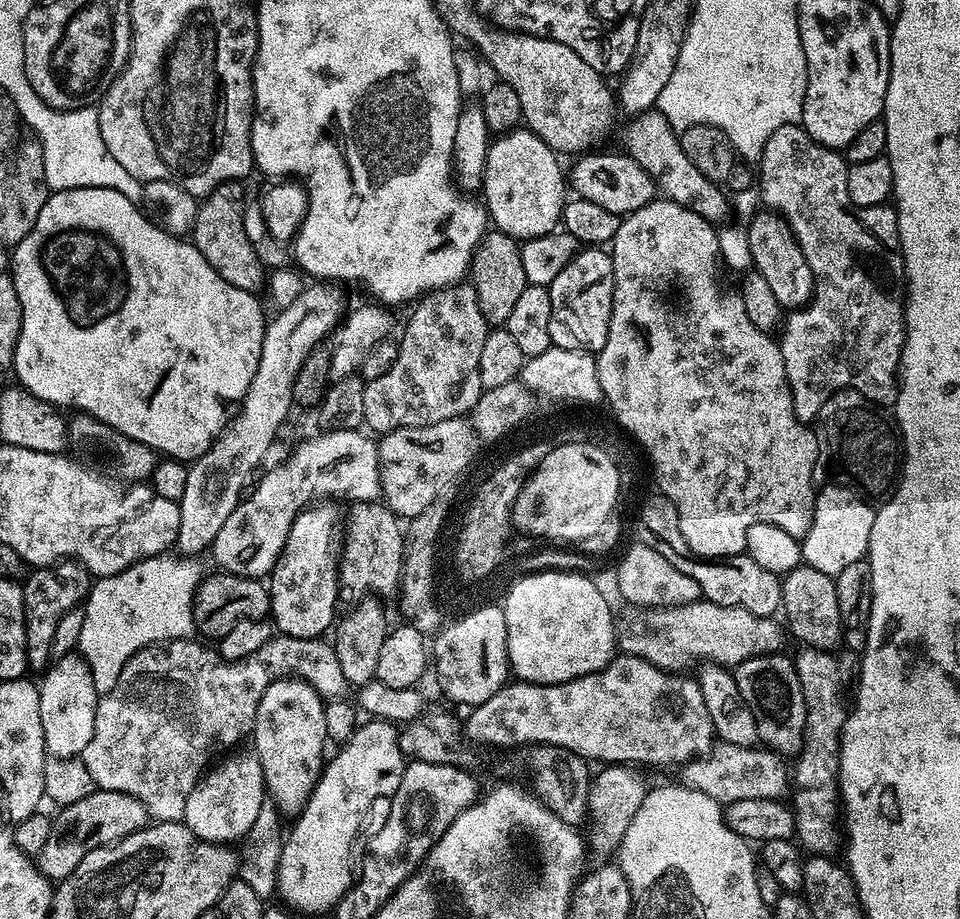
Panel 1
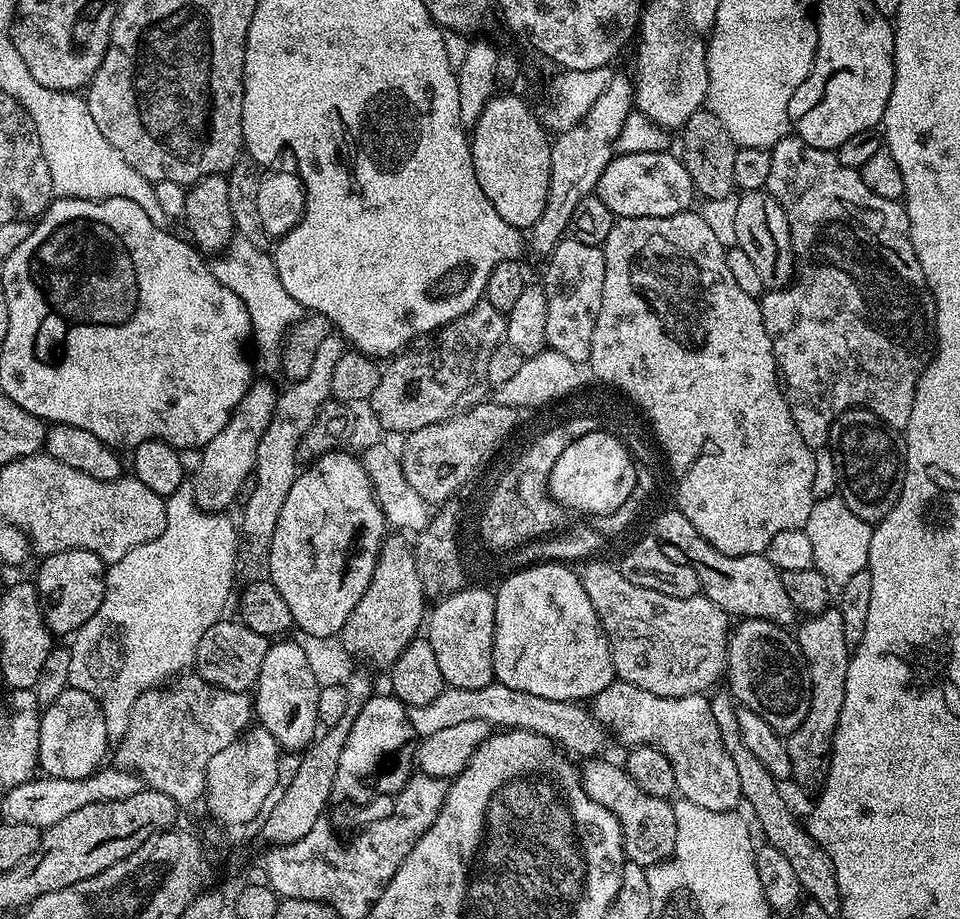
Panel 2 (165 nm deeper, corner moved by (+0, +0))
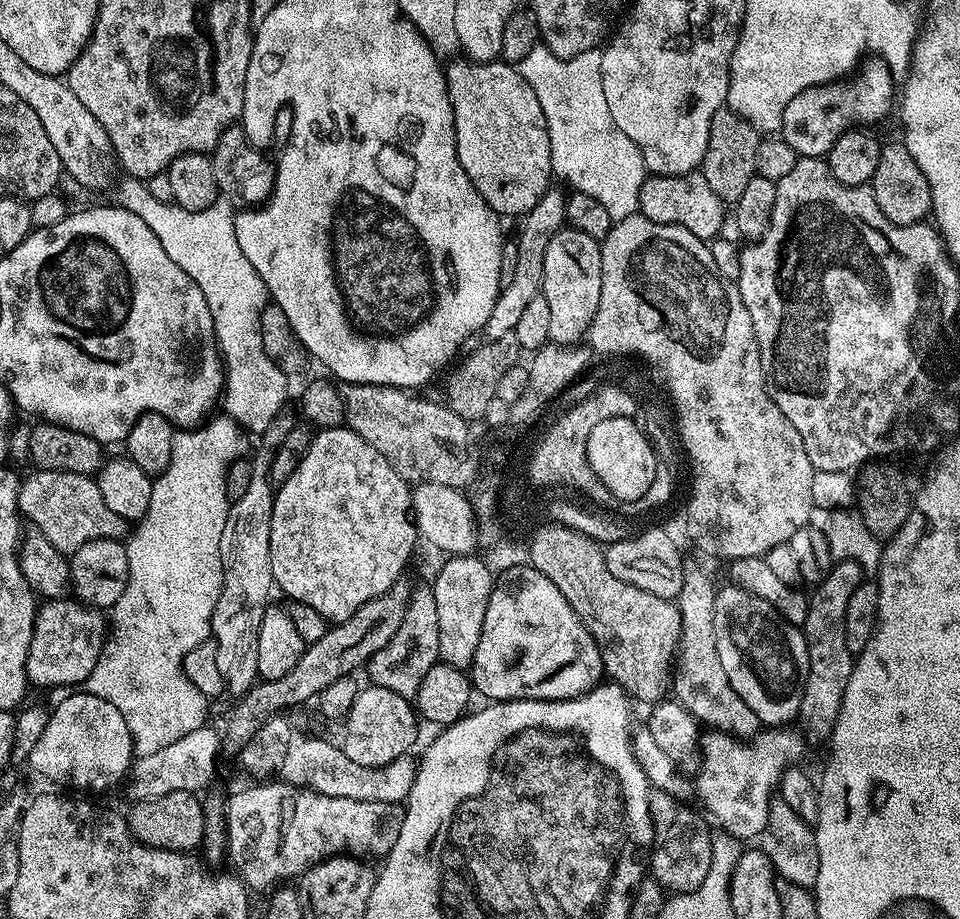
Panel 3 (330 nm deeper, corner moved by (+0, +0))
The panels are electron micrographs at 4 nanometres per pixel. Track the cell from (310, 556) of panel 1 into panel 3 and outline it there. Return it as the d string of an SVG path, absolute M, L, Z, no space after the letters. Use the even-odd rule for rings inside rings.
M347 426L317 431L311 442L308 443L304 455L297 460L296 468L290 474L290 478L286 478L286 482L275 489L272 497L270 570L275 587L279 591L281 588L288 600L306 602L306 606L314 606L314 610L318 610L318 614L322 614L329 622L339 622L350 618L350 614L354 614L354 610L358 610L358 606L362 606L366 602L370 602L370 598L378 598L378 594L390 590L390 586L394 586L394 582L405 575L404 567L407 566L408 559L411 558L412 551L416 548L416 540L418 541L418 533L412 514L412 488L409 481L400 476L398 470L394 470L394 466L390 466L390 462L386 462L386 458L382 458L382 454L378 454L378 450L374 450L374 446L367 444L359 434Z

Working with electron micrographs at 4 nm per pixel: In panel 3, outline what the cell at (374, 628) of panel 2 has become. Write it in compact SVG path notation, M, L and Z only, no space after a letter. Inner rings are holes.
M413 587L412 597L406 606L406 616L402 618L402 626L398 626L398 634L390 638L390 642L368 659L369 685L394 690L408 701L415 701L418 688L422 686L422 678L426 678L430 666L434 666L440 660L438 650L438 605L434 602L434 594L431 587Z

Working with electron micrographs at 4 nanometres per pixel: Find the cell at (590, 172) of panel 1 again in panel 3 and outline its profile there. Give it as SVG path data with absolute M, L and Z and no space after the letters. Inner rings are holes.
M700 170L687 172L684 176L649 175L640 191L639 215L650 218L656 224L682 226L690 230L690 234L705 242L711 242L721 235L720 227L724 224L724 211L726 211L724 201L718 198L718 194L714 194L714 190L710 190L710 185L707 184L703 171Z

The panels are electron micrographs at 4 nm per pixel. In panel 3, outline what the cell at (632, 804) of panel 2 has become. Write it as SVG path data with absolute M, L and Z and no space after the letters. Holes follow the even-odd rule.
M653 791L648 797L648 805L652 819L651 879L672 894L698 890L698 886L702 886L702 882L710 874L713 854L713 833L708 832L704 825L705 817L699 811L691 812L687 803L676 800L665 792Z

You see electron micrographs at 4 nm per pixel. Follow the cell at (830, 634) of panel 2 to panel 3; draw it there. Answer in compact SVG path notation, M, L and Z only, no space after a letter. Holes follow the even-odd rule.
M837 560L824 581L815 585L808 596L808 613L802 625L804 641L808 647L808 677L800 703L799 719L804 720L802 728L809 737L831 737L832 725L840 713L842 698L846 694L846 682L850 682L854 663L854 653L846 646L846 605L850 602L850 594L858 590L865 576L866 573L857 561Z

